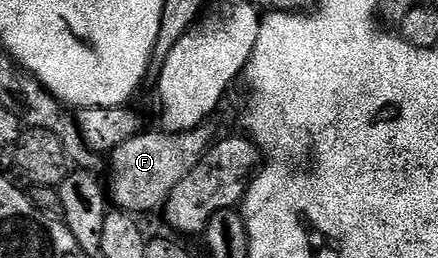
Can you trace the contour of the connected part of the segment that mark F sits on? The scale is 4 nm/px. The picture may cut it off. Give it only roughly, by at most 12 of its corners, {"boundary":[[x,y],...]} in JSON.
{"boundary":[[209,128],[143,131],[109,154],[108,197],[161,210],[211,148]]}

